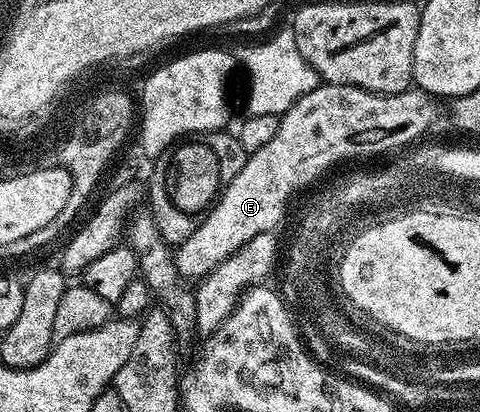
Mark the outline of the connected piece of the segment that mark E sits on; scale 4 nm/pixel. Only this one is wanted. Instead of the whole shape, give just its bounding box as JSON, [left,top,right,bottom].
[174,82,436,277]

